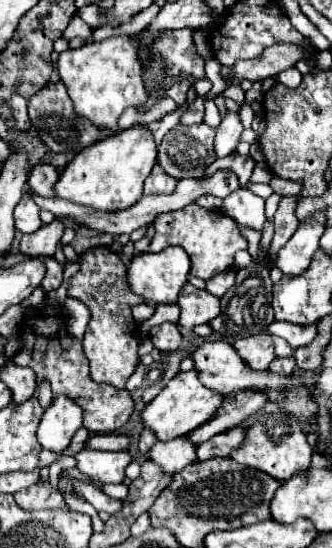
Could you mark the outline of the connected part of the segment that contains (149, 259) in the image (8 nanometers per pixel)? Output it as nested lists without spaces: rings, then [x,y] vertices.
[[[169,246],[157,254],[145,252],[133,256],[131,264],[127,266],[127,282],[131,292],[143,298],[145,304],[175,304],[181,286],[189,278],[189,256],[179,246]]]

